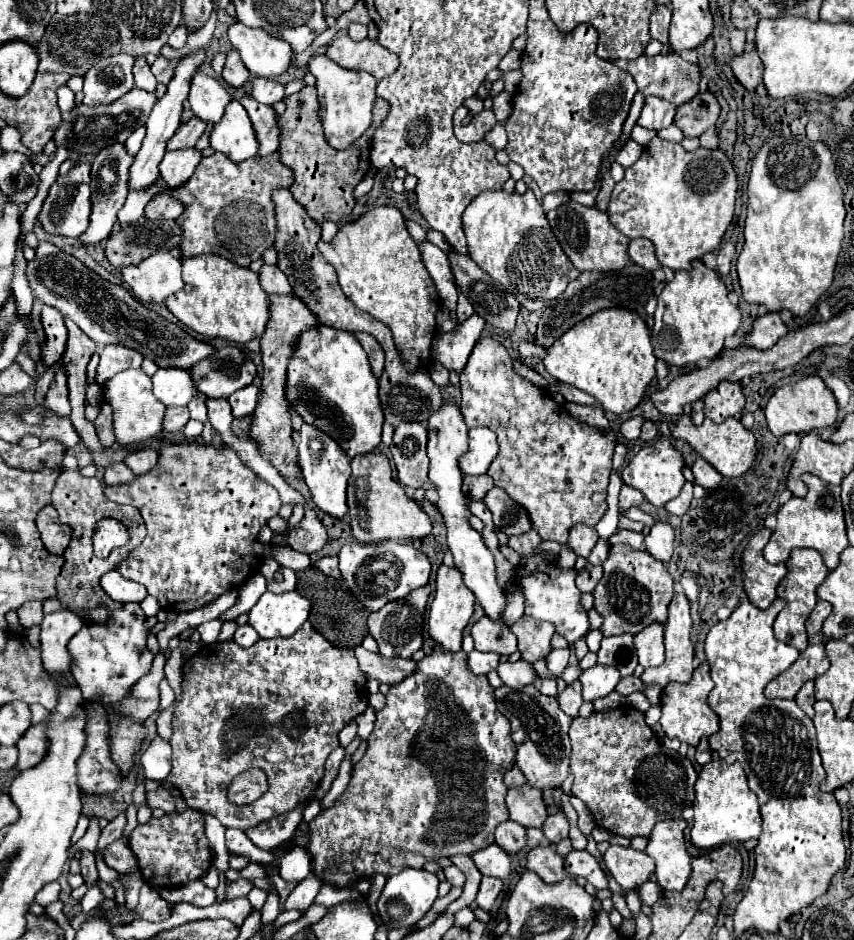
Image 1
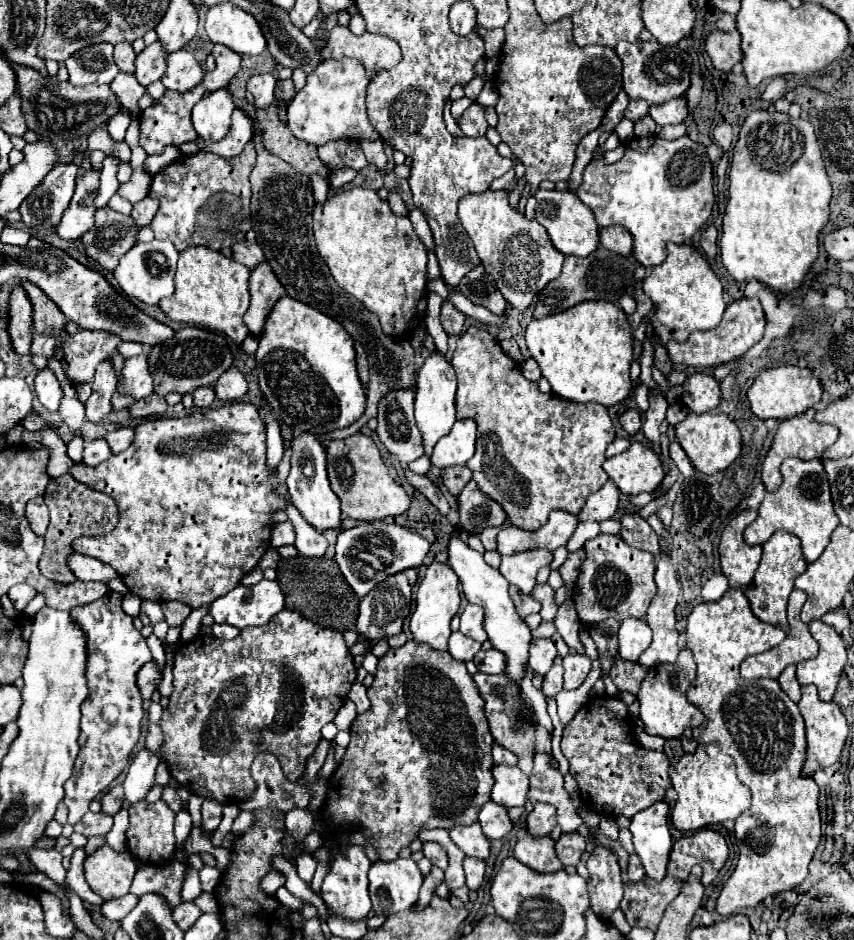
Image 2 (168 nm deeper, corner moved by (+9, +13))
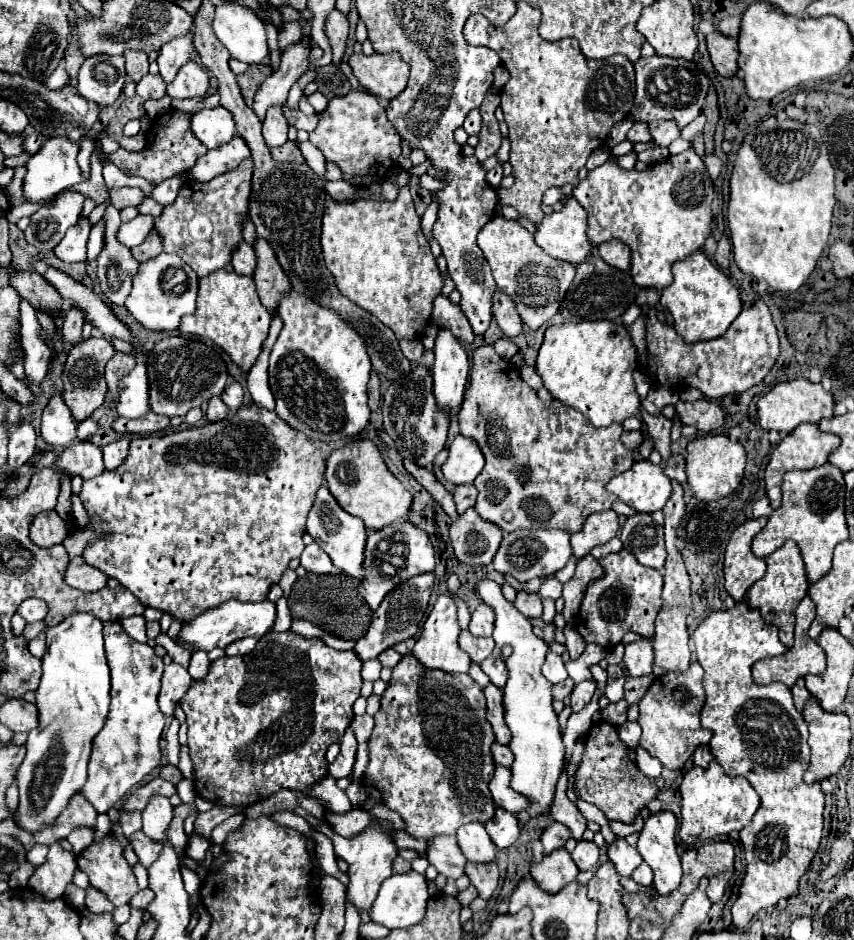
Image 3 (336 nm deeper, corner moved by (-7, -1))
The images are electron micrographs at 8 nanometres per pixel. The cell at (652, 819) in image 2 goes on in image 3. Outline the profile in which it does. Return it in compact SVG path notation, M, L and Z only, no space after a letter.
M664 810L652 814L640 832L636 850L644 862L654 870L654 888L658 894L670 894L680 886L682 866L676 844L678 820L672 812Z

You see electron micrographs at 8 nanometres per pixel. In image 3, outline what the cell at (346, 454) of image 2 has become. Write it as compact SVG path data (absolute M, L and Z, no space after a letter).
M370 440L352 442L334 450L326 460L326 482L340 506L348 514L362 518L370 530L380 530L400 518L406 518L412 506L412 494L388 470L380 450Z

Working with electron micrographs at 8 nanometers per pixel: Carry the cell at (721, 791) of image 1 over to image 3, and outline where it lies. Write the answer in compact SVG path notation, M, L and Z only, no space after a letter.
M712 760L708 768L694 766L688 770L680 784L680 796L682 814L678 834L684 844L694 844L698 840L710 840L720 834L742 830L760 808L760 798L750 782L744 776L728 776L716 760Z

